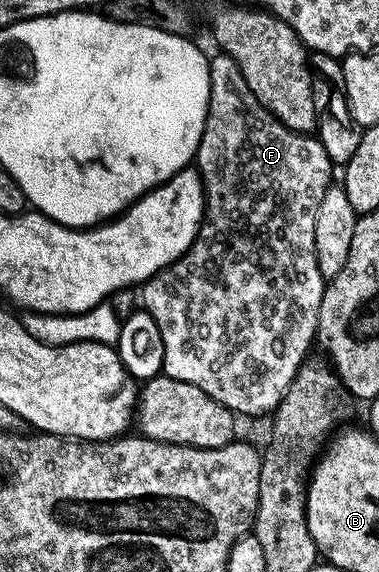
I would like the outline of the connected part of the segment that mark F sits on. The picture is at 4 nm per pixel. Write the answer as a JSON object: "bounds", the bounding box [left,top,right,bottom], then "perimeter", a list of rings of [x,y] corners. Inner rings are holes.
{"bounds":[140,53,335,416],"perimeter":[[[217,53],[217,56],[212,56],[209,59],[209,108],[203,125],[203,137],[197,146],[195,166],[198,173],[201,174],[201,180],[205,183],[205,198],[207,200],[205,218],[201,220],[201,227],[197,231],[197,240],[194,241],[192,248],[184,257],[177,260],[173,266],[166,267],[158,275],[154,275],[140,288],[140,291],[142,290],[141,299],[145,302],[142,304],[144,310],[148,311],[149,316],[157,322],[157,328],[163,337],[164,374],[170,375],[175,381],[183,381],[203,389],[203,393],[207,393],[207,397],[219,401],[219,405],[223,405],[227,410],[236,413],[238,416],[265,414],[265,416],[268,416],[277,410],[285,391],[293,384],[293,378],[297,376],[301,364],[306,362],[307,356],[310,354],[310,352],[308,353],[309,346],[314,346],[315,343],[317,314],[321,308],[321,298],[325,292],[327,280],[320,275],[317,268],[315,237],[311,233],[305,233],[305,235],[293,234],[297,231],[297,222],[300,219],[309,221],[314,218],[323,195],[327,193],[330,184],[334,182],[333,171],[335,171],[335,165],[327,157],[327,149],[323,149],[320,139],[312,134],[293,131],[289,127],[284,127],[251,93],[247,81],[243,81],[243,73],[239,73],[239,65],[235,65],[232,57],[224,53]],[[229,243],[239,243],[239,247],[233,245],[233,249],[239,249],[239,253],[243,251],[241,247],[245,243],[261,245],[261,251],[265,251],[265,255],[255,265],[247,267],[245,275],[241,277],[241,281],[237,283],[237,287],[231,293],[229,293]]]}

